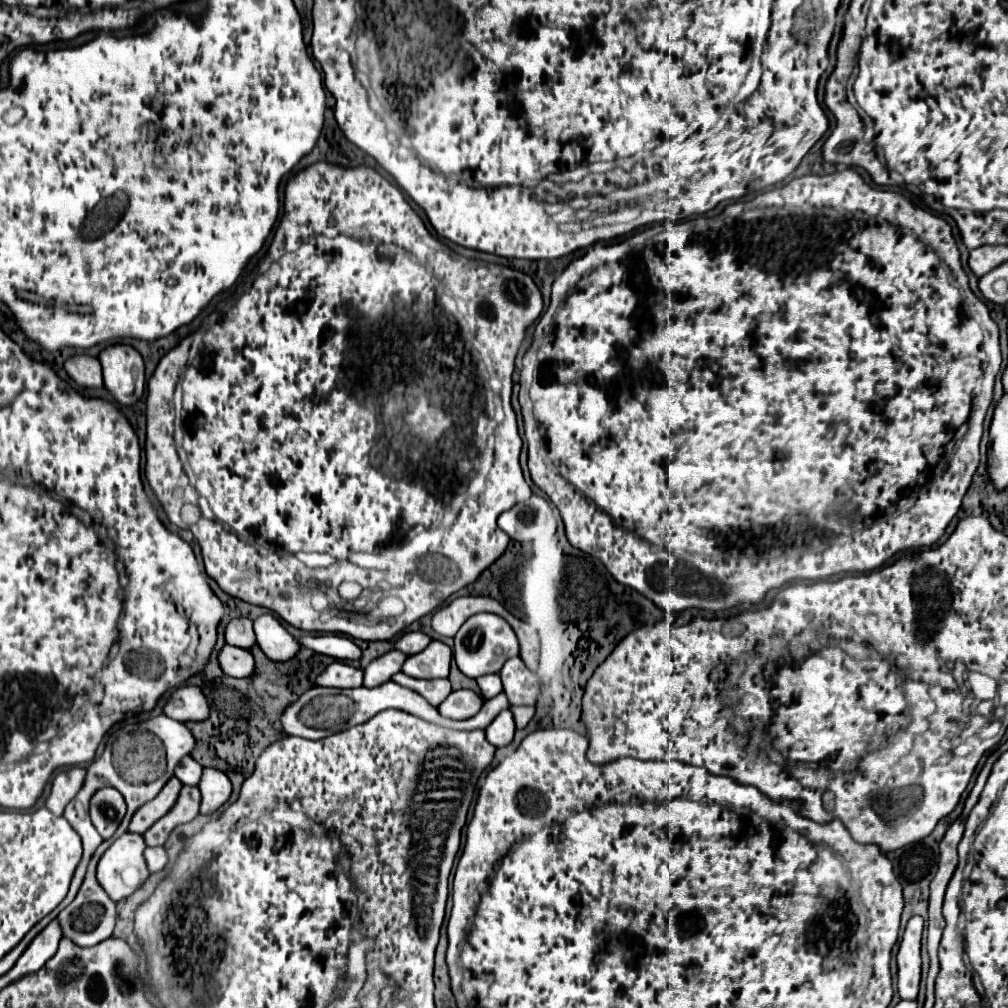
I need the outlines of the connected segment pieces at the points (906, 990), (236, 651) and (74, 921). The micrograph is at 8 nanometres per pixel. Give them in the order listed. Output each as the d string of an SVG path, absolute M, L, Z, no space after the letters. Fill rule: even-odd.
M913 916L907 922L899 952L897 952L897 966L899 966L899 996L905 1000L915 1000L919 994L921 982L921 934L923 934L923 918Z
M225 644L225 648L219 652L219 664L223 672L231 678L247 678L255 670L255 660L251 652L229 644Z
M83 882L87 888L99 888L99 896L77 896L59 914L63 936L71 938L77 946L95 946L113 934L117 904L107 896L99 882Z

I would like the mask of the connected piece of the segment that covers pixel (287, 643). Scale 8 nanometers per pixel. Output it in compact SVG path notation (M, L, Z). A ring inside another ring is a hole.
M263 614L255 620L255 634L259 648L275 662L291 660L291 656L295 656L301 648L301 644L271 614Z

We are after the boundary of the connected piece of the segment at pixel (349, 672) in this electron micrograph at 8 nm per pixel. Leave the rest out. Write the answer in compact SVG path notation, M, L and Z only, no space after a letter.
M333 662L331 666L327 666L327 672L319 676L317 686L335 686L335 688L363 686L363 670L343 664L343 662Z

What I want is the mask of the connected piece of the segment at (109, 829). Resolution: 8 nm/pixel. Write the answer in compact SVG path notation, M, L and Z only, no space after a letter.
M103 788L91 798L91 820L97 832L107 840L119 828L127 812L123 796L115 788Z

